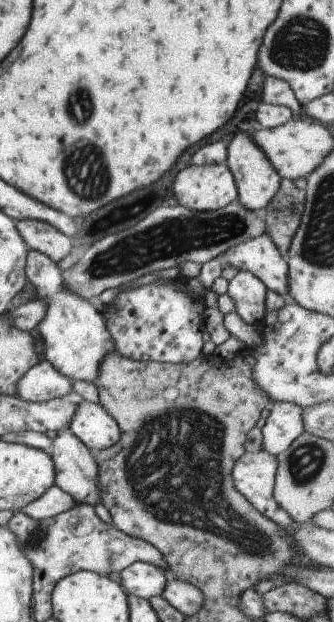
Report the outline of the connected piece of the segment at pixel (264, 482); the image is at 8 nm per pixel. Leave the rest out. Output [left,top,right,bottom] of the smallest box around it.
[231,453,293,528]

